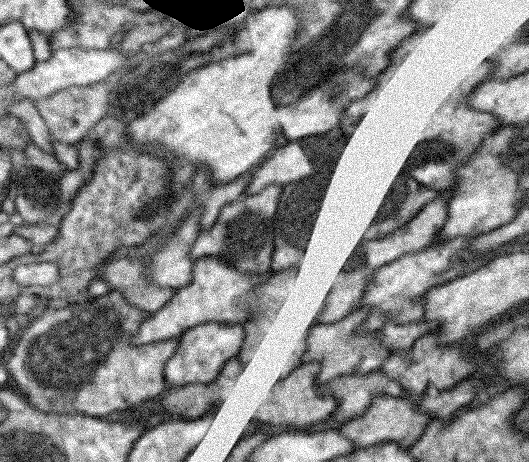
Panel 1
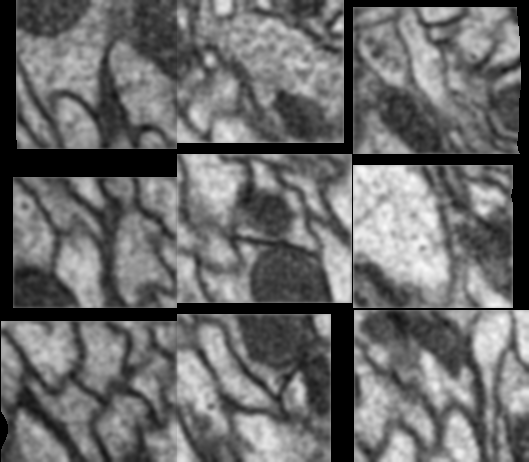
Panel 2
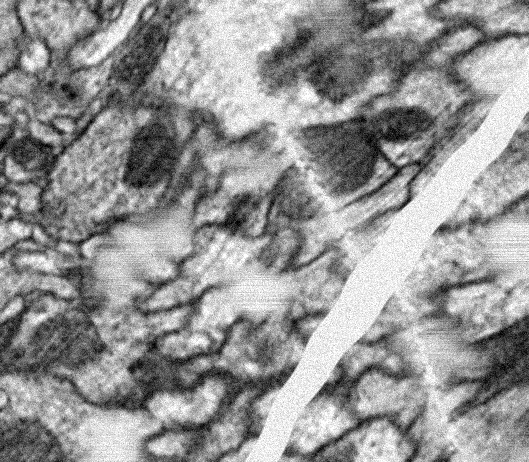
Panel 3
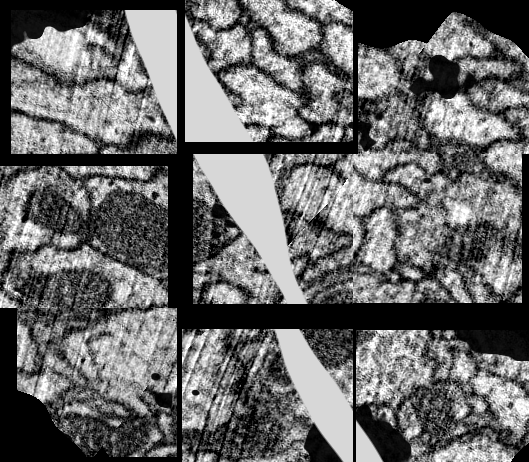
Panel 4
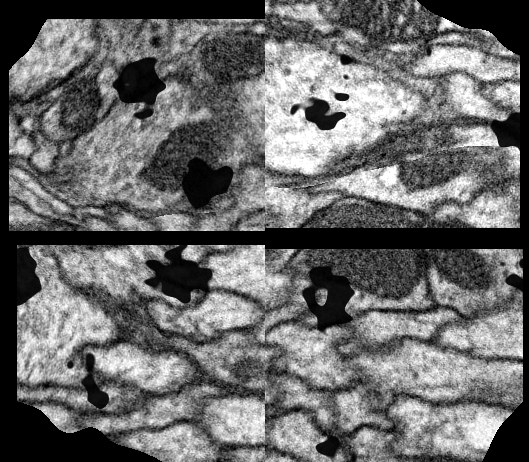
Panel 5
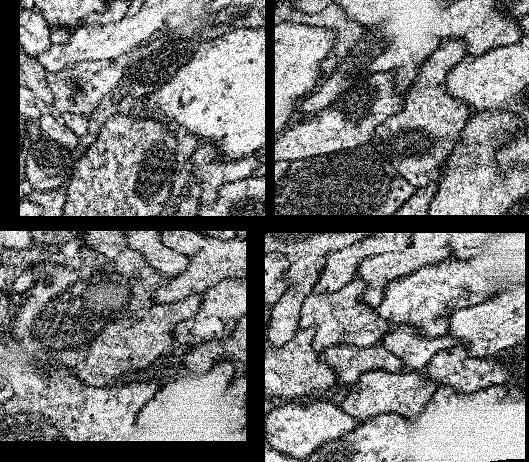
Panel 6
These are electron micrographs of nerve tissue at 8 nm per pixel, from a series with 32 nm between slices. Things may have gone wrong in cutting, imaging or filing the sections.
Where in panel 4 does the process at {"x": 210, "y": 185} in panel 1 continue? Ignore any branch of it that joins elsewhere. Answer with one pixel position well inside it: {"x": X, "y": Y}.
{"x": 262, "y": 288}

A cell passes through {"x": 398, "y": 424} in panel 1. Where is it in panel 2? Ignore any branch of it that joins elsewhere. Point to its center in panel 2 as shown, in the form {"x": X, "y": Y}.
{"x": 102, "y": 369}

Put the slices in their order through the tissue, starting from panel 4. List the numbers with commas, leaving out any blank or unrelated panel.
4, 5, 3, 6, 2, 1

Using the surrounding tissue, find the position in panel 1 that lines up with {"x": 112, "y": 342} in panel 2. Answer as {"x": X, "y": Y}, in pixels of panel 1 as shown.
{"x": 379, "y": 409}

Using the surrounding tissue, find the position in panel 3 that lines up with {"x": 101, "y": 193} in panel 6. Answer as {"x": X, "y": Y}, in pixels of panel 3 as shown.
{"x": 85, "y": 182}

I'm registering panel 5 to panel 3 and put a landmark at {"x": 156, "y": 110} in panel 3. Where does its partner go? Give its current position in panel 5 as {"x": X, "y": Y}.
{"x": 214, "y": 118}

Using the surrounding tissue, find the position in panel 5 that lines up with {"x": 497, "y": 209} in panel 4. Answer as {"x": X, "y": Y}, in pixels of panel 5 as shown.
{"x": 82, "y": 258}

